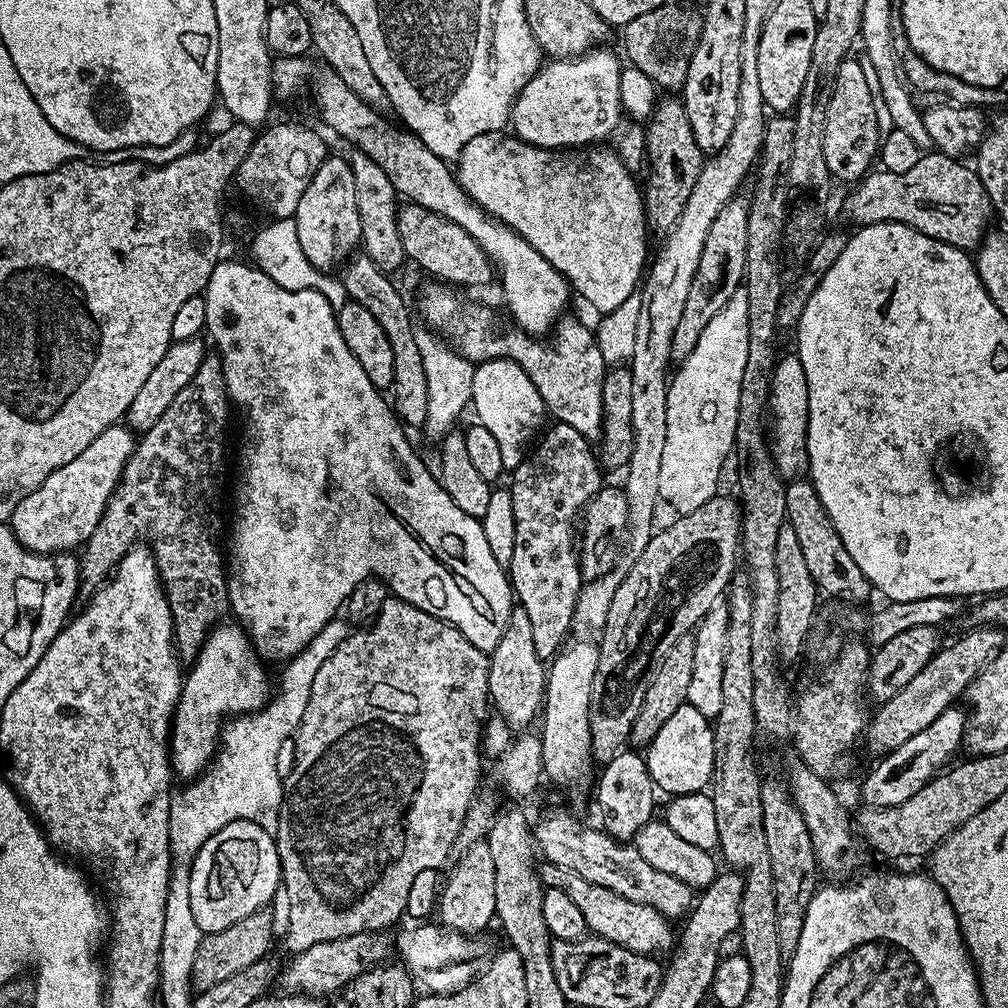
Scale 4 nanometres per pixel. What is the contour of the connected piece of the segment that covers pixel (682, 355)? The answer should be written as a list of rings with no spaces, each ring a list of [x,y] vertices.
[[[738,194],[714,218],[706,242],[702,245],[702,258],[698,258],[698,270],[694,270],[694,282],[690,282],[690,291],[686,297],[686,307],[682,310],[682,319],[674,329],[674,340],[670,342],[671,359],[681,362],[691,354],[698,344],[698,338],[709,325],[714,314],[718,314],[726,302],[744,283],[744,267],[748,253],[748,203],[749,197]]]

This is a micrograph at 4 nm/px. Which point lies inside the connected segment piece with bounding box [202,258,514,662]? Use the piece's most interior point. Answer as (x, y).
(331, 493)

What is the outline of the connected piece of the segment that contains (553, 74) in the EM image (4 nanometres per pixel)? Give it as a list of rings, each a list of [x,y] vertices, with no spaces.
[[[601,46],[583,56],[549,59],[516,96],[510,109],[511,131],[535,148],[553,150],[592,146],[614,135],[622,117],[622,60],[606,49]]]

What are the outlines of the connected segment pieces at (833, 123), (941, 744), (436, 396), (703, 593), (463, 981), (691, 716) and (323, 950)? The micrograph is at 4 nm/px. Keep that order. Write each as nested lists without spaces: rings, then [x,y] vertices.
[[[859,59],[844,60],[834,81],[834,95],[830,97],[830,106],[826,110],[826,134],[822,134],[822,150],[826,153],[826,166],[833,181],[863,180],[877,159],[881,139],[874,98],[866,83],[865,71]]]
[[[948,707],[944,713],[939,714],[936,721],[930,723],[930,726],[918,731],[918,734],[902,743],[902,746],[898,746],[888,755],[875,761],[877,764],[869,770],[868,777],[860,788],[861,794],[864,795],[863,803],[867,807],[889,808],[906,802],[906,798],[918,794],[922,786],[931,782],[933,776],[953,759],[951,756],[956,751],[961,751],[966,727],[966,712],[963,707],[961,709],[958,707]]]
[[[423,331],[416,332],[418,354],[422,354],[422,370],[426,370],[426,394],[428,395],[422,431],[433,442],[439,442],[444,439],[446,433],[457,427],[456,418],[463,414],[464,408],[466,412],[469,407],[472,398],[474,364],[473,361],[460,355],[447,340],[437,335],[435,331]]]
[[[715,495],[712,500],[699,506],[693,513],[677,515],[673,524],[653,531],[646,550],[631,561],[632,569],[625,571],[618,590],[614,590],[614,602],[610,602],[610,614],[599,633],[598,670],[594,674],[594,690],[590,694],[590,734],[592,754],[597,761],[613,760],[617,752],[629,743],[634,718],[642,710],[642,698],[662,662],[666,650],[678,642],[678,638],[689,635],[700,620],[729,591],[733,583],[732,571],[738,564],[738,553],[742,548],[742,508],[728,496]]]
[[[420,922],[416,928],[408,928],[396,940],[396,948],[400,951],[399,963],[408,969],[413,981],[420,984],[421,989],[441,996],[447,992],[457,992],[466,986],[470,979],[468,972],[468,952],[476,948],[476,940],[445,928],[439,922]]]
[[[689,704],[682,705],[674,712],[673,717],[662,726],[661,730],[658,730],[658,734],[655,735],[646,750],[648,772],[659,791],[664,790],[668,796],[684,795],[686,793],[701,792],[711,783],[715,775],[716,765],[713,734],[714,730],[709,717],[700,714],[698,710]]]
[[[359,932],[341,940],[318,942],[310,946],[310,950],[297,952],[291,957],[292,961],[279,973],[278,984],[289,993],[303,993],[308,998],[331,997],[336,994],[331,992],[336,992],[339,988],[347,989],[363,972],[368,972],[389,959],[388,944],[381,936],[383,935],[378,932]]]

